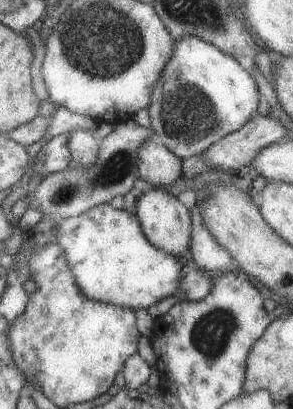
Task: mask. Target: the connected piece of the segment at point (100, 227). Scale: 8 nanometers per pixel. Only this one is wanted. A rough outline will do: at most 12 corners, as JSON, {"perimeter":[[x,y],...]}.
{"perimeter":[[108,203],[24,229],[57,244],[80,293],[147,309],[183,261]]}

